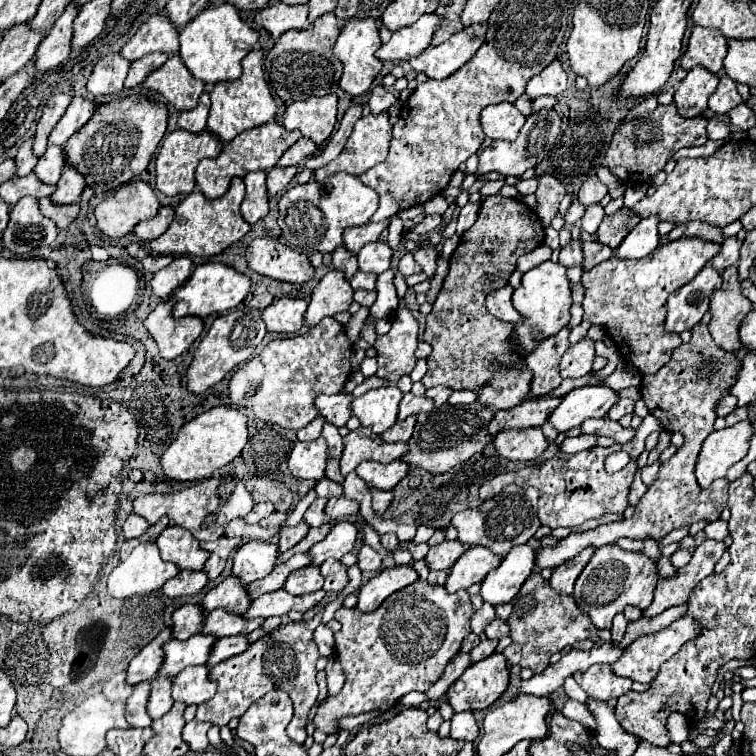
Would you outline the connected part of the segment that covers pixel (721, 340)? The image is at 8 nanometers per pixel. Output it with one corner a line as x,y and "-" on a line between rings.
737,266
727,268
723,274
721,288
711,296
711,320
709,320
709,332
717,346
729,352
741,350
739,342
739,324
749,314
751,302
745,300
741,292
741,282
737,276

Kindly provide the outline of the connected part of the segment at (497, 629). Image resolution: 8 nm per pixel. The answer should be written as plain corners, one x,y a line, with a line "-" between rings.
495,618
495,620
485,628
485,634
487,634
487,638
501,640
501,638
509,636
509,626
507,626
501,618

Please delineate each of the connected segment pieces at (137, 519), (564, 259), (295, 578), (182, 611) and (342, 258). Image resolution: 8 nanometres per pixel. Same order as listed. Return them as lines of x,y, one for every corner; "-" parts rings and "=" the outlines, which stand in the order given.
129,514
129,518
127,518
125,524
123,524
123,534
125,534
125,538
137,538
137,536
141,536
147,528
149,528
149,524
147,524
141,516
=
571,240
569,246
561,248
561,254
559,254
559,262
563,266
577,266
581,268
581,260
583,260
583,252
581,252
581,242
577,240
=
305,566
301,570
295,570
293,574
289,574
283,588
293,596
303,596
303,594
309,594
309,592
321,590
323,588
321,572
319,572
317,566
=
183,604
179,610
173,612
173,638
187,640
189,636
197,634
203,624
203,610
197,604
=
339,246
339,248
333,252
332,263
336,270
345,272
349,278
359,270
359,266
357,266
357,258
355,258
345,246

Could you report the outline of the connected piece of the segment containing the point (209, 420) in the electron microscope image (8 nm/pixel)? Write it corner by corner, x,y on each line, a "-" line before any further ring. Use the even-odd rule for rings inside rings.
217,406
181,426
177,438
161,456
161,466
171,480
209,478
217,468
223,468
235,456
239,456
245,444
247,444
247,416
235,408

